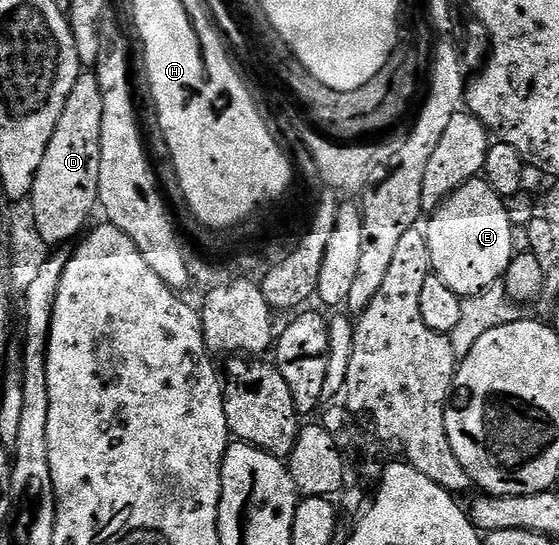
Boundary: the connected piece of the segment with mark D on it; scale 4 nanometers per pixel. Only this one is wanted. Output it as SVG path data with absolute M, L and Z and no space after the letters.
M81 71L78 82L74 82L74 90L70 90L70 98L66 98L66 106L62 106L62 118L58 118L58 126L54 126L54 136L50 138L50 144L46 146L46 154L42 157L42 166L38 166L38 174L34 178L30 197L36 230L49 246L64 246L60 244L66 243L67 240L75 241L89 227L88 219L91 218L92 211L97 211L100 199L98 174L100 173L100 135L102 134L103 109L102 88L98 86L95 71Z

